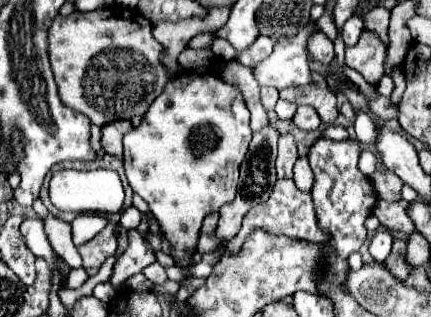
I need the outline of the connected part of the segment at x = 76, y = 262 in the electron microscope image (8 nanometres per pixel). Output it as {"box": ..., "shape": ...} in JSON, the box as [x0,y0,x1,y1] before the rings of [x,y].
{"box":[34,199,82,267],"shape":[[[40,199],[34,201],[34,211],[44,219],[46,225],[46,235],[48,241],[52,245],[52,249],[70,265],[70,267],[82,267],[82,257],[78,255],[74,243],[72,243],[72,233],[70,233],[70,223],[56,219],[54,215],[50,215],[50,211],[42,205]]]}

